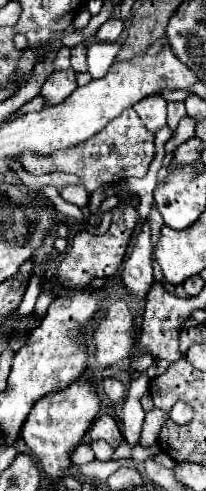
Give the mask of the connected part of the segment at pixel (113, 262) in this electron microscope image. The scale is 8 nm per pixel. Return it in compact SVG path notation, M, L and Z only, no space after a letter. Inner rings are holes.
M140 199L120 201L118 207L114 207L110 211L112 223L104 235L92 235L86 229L76 233L76 237L72 239L72 245L68 249L68 255L64 257L64 261L58 267L58 281L62 287L66 287L66 289L88 289L92 279L110 277L120 269L124 255L126 255L126 249L128 249L128 243L130 243L130 237L132 237L136 223L140 219L138 205L140 205Z

